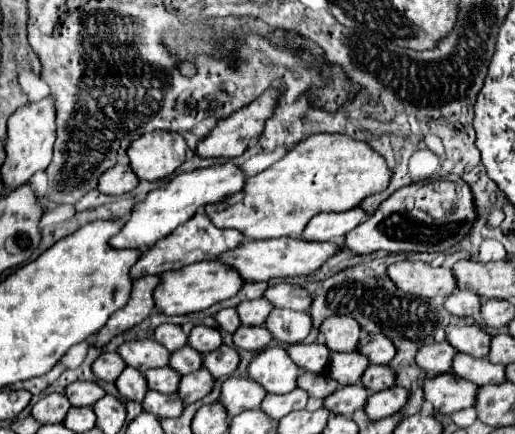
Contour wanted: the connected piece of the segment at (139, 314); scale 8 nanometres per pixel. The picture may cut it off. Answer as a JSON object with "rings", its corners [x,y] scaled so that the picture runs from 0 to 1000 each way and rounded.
{"rings":[[[280,636],[280,641],[260,645],[256,677],[252,677],[245,705],[225,714],[225,724],[217,724],[210,747],[183,774],[183,788],[179,788],[183,802],[198,806],[221,774],[272,747],[299,714],[295,673],[307,659],[307,650],[311,650],[307,636]]]}

